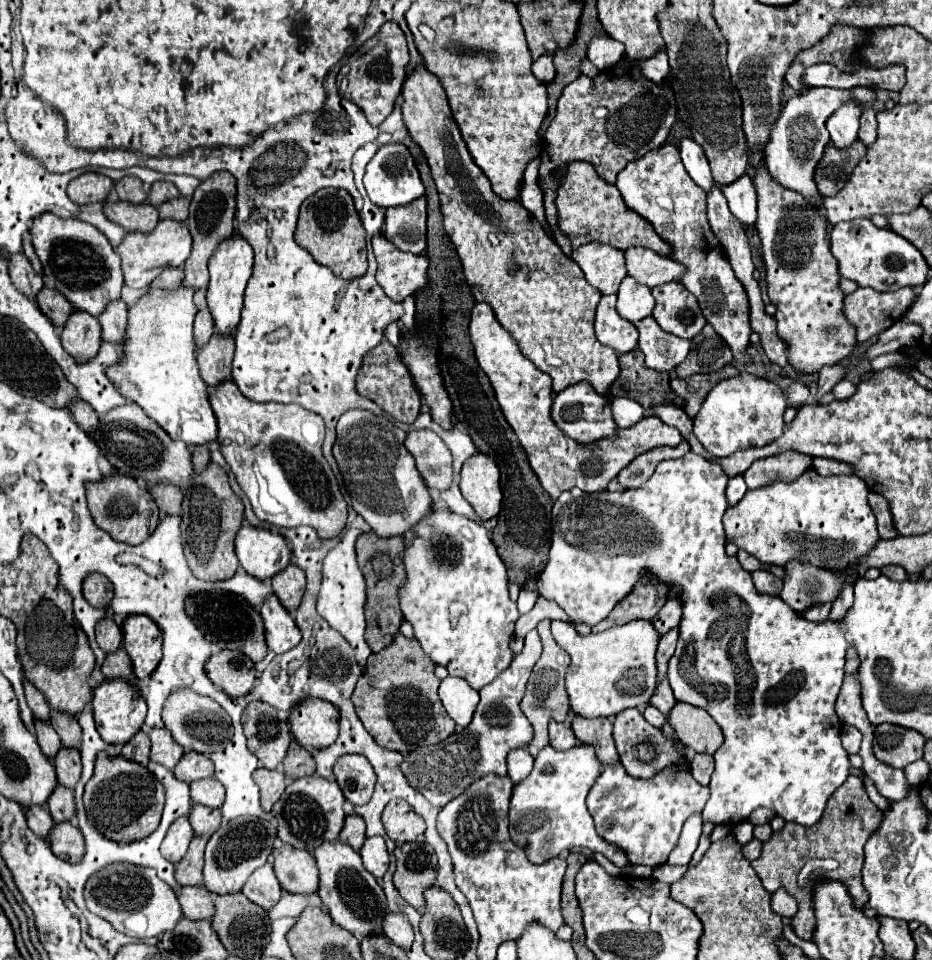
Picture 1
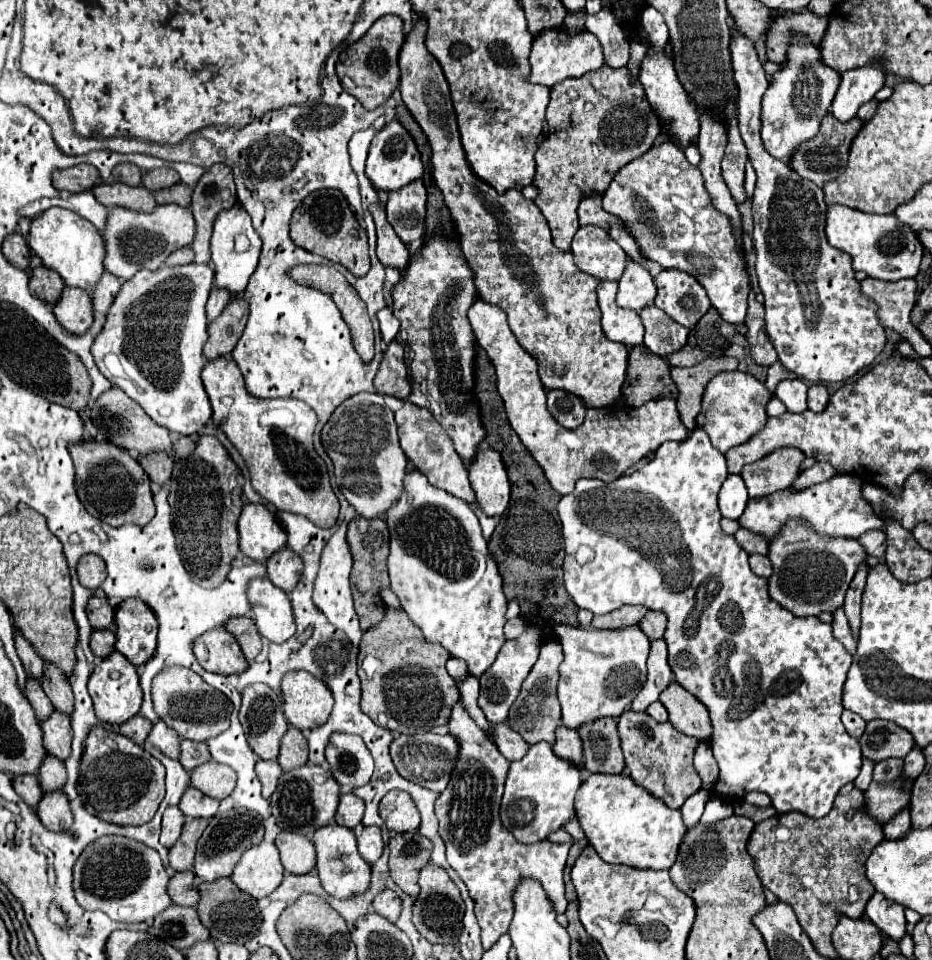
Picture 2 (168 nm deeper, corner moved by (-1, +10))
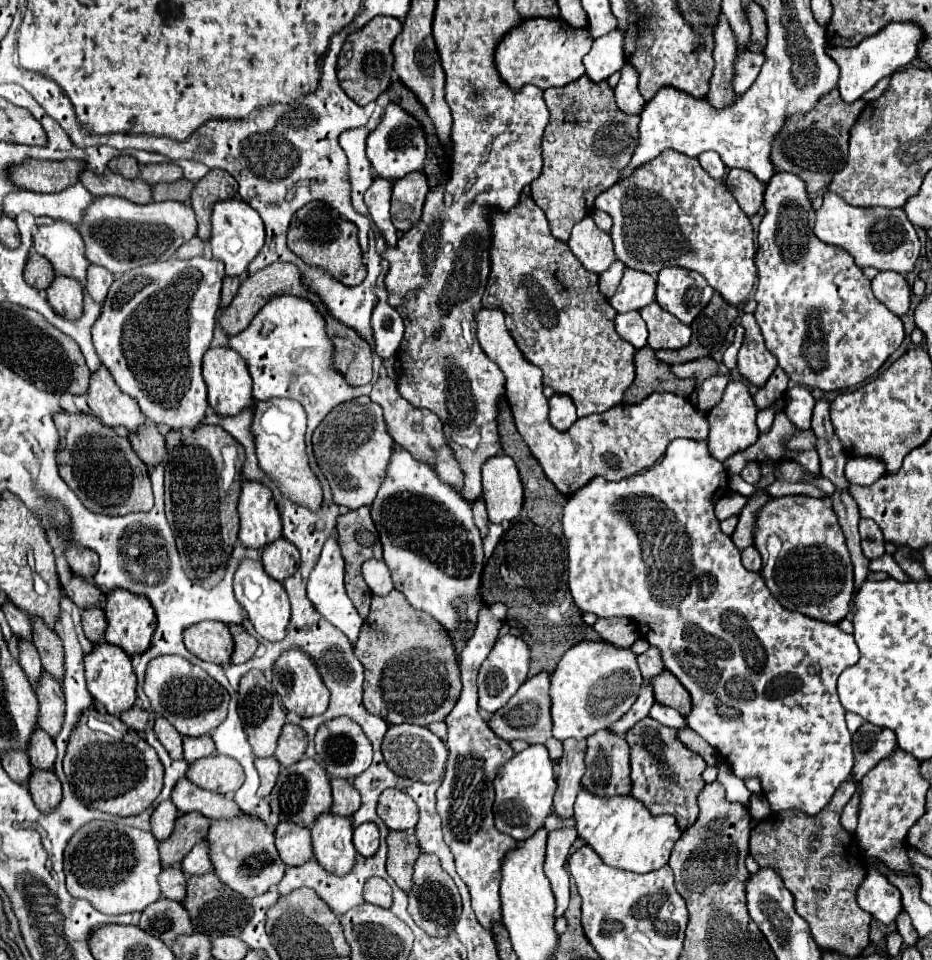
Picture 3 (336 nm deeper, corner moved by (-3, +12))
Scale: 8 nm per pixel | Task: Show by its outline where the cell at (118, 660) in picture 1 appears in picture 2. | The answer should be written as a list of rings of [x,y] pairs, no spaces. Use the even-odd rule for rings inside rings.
[[[94,630],[90,638],[90,648],[96,656],[106,658],[114,650],[114,630]]]

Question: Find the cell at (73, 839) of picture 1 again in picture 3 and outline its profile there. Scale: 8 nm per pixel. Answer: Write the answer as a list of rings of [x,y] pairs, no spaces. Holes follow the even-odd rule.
[[[32,772],[30,794],[40,812],[52,812],[62,802],[62,786],[54,772]]]

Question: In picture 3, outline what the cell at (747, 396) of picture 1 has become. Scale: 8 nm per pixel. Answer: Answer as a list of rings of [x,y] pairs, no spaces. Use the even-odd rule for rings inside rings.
[[[730,380],[726,390],[724,390],[720,404],[716,404],[714,408],[710,408],[706,412],[706,418],[710,424],[710,434],[708,434],[706,442],[708,442],[712,456],[716,456],[718,460],[724,462],[734,452],[752,446],[760,434],[758,426],[756,426],[756,416],[758,416],[758,406],[756,406],[750,390],[748,390],[748,384],[744,380]]]

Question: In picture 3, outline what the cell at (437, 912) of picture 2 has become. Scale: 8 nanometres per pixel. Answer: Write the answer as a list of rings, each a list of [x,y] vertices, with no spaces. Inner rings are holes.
[[[420,854],[420,858],[416,860],[414,888],[408,892],[408,898],[410,898],[408,914],[428,936],[444,938],[446,934],[450,934],[454,930],[456,920],[462,910],[462,900],[460,900],[454,880],[442,870],[440,860],[434,854]]]

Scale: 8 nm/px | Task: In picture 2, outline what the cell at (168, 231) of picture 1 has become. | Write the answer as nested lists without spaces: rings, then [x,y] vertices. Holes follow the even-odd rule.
[[[176,204],[156,206],[152,212],[134,212],[116,206],[108,210],[102,238],[106,242],[106,270],[120,280],[130,280],[142,268],[158,270],[174,250],[190,246],[194,240],[194,218],[190,208]]]

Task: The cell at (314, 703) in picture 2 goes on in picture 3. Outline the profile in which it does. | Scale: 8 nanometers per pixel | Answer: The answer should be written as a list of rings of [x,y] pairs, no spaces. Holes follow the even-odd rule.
[[[288,650],[284,652],[276,664],[274,664],[274,680],[272,680],[274,690],[280,694],[282,704],[288,712],[298,714],[300,718],[306,716],[320,716],[328,710],[328,702],[330,702],[330,692],[324,686],[314,662],[310,656],[306,656],[300,650]]]

